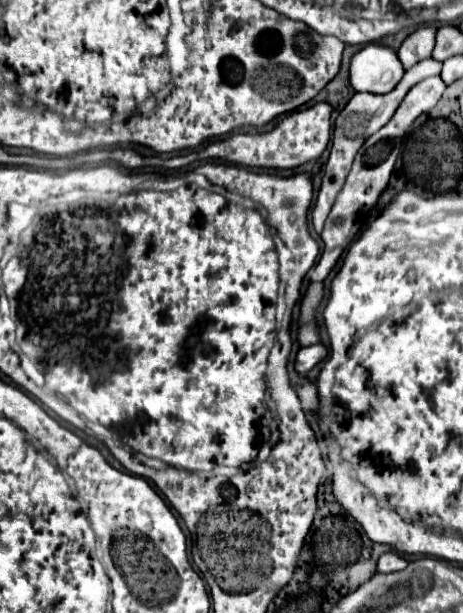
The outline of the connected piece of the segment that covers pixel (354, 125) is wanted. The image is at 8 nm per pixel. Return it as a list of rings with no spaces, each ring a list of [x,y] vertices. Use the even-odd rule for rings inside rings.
[[[424,59],[420,63],[416,63],[412,69],[408,69],[400,81],[400,85],[396,85],[396,89],[392,93],[386,93],[386,95],[374,95],[374,93],[356,93],[348,105],[340,111],[340,115],[336,117],[336,125],[334,125],[334,137],[332,137],[332,149],[330,149],[330,157],[328,157],[328,163],[326,163],[326,169],[324,169],[324,177],[322,177],[322,185],[320,185],[320,191],[318,191],[318,197],[316,197],[316,203],[314,203],[314,209],[312,209],[312,225],[316,229],[316,233],[322,231],[322,225],[336,201],[336,195],[340,191],[340,187],[344,185],[344,179],[352,167],[352,161],[354,161],[354,155],[358,153],[360,145],[378,129],[382,129],[390,119],[392,115],[396,113],[398,105],[402,103],[402,99],[406,97],[406,93],[420,81],[420,79],[426,79],[426,77],[432,77],[432,75],[438,75],[442,69],[442,63],[436,61],[436,59]]]

